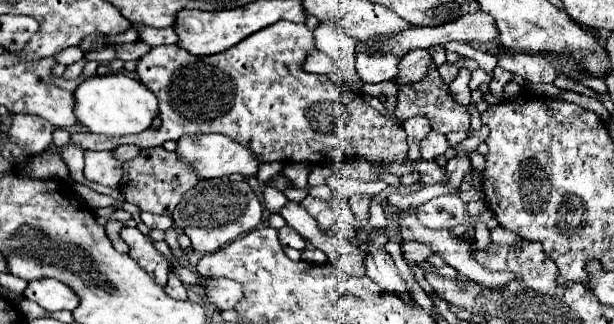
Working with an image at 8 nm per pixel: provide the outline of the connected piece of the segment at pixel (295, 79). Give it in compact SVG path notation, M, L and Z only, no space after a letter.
M280 20L252 36L238 42L226 52L214 56L194 56L180 46L156 46L138 60L138 78L150 90L154 90L160 102L162 126L158 130L148 128L138 136L104 138L100 134L76 132L72 134L72 146L80 150L114 150L120 144L138 144L140 148L162 146L166 140L178 140L182 136L198 136L218 132L242 146L250 148L258 162L342 162L344 158L362 158L368 162L406 162L406 134L396 122L390 122L380 112L370 108L362 96L342 90L328 76L308 74L302 64L308 52L314 48L314 32L306 24L294 24Z

